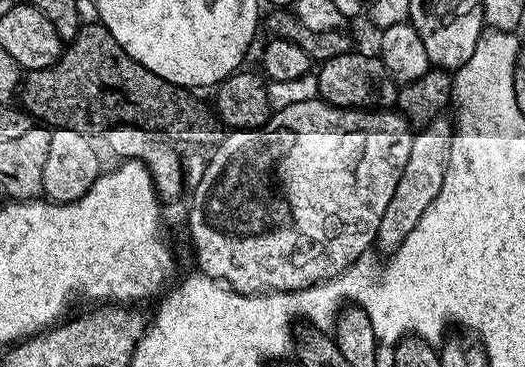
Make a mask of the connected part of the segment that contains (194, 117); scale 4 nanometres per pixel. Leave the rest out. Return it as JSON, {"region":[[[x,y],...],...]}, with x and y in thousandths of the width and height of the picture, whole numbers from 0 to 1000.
{"region":[[[189,63],[154,65],[143,106],[120,125],[114,158],[95,183],[48,196],[34,245],[36,283],[51,297],[70,332],[99,351],[168,362],[177,357],[175,351],[196,357],[215,341],[259,341],[297,368],[314,362],[316,371],[337,373],[343,384],[368,384],[373,395],[410,401],[427,381],[429,354],[413,311],[398,289],[396,300],[373,264],[379,262],[368,245],[349,243],[343,232],[293,204],[293,193],[270,183],[270,172],[240,150],[225,106],[217,106],[206,76]]]}

